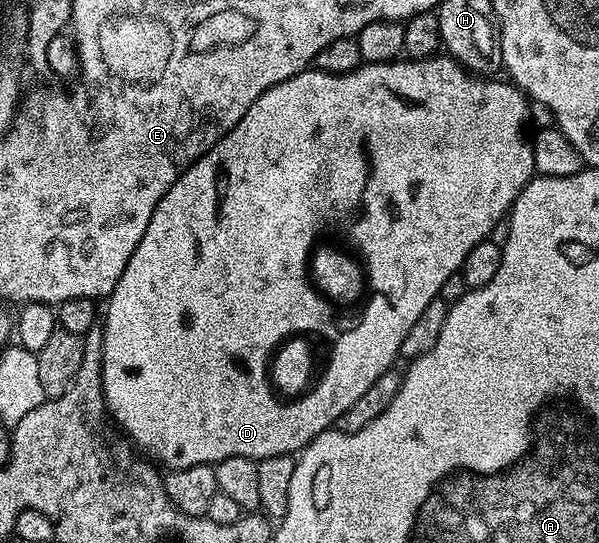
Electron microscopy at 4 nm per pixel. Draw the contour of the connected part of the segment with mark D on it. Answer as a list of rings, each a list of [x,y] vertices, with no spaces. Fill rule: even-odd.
[[[437,53],[430,59],[404,57],[390,63],[364,63],[358,69],[345,75],[309,69],[266,89],[266,93],[262,93],[262,97],[258,97],[258,101],[254,101],[254,105],[250,105],[246,113],[242,113],[242,121],[238,121],[238,125],[234,125],[234,129],[230,129],[230,133],[226,133],[219,139],[204,156],[195,159],[180,174],[178,181],[174,181],[174,185],[166,189],[162,201],[158,201],[150,217],[150,225],[146,225],[146,233],[142,233],[142,241],[138,241],[138,249],[130,253],[130,261],[126,261],[126,269],[122,269],[122,277],[118,277],[118,285],[114,285],[111,295],[107,296],[108,312],[105,315],[103,312],[102,315],[104,329],[102,385],[108,414],[121,432],[145,456],[153,460],[161,459],[166,465],[165,468],[177,471],[199,463],[215,465],[226,457],[250,457],[259,461],[275,455],[299,453],[303,451],[307,443],[314,441],[314,437],[318,437],[318,433],[327,431],[335,425],[338,417],[342,417],[342,413],[346,413],[346,409],[350,409],[350,405],[354,405],[354,401],[358,401],[358,397],[362,397],[362,393],[366,393],[366,389],[370,389],[370,385],[374,385],[374,381],[382,377],[382,373],[393,370],[395,363],[392,362],[400,355],[402,340],[405,339],[406,333],[410,333],[414,321],[418,321],[422,309],[426,309],[430,301],[438,298],[446,277],[459,272],[460,267],[466,261],[466,253],[470,253],[474,245],[489,238],[493,234],[491,231],[499,223],[501,226],[502,220],[511,212],[518,193],[522,193],[524,186],[536,175],[532,141],[529,132],[524,132],[524,126],[529,126],[530,123],[529,100],[515,83],[501,79],[500,77],[477,77],[447,54]]]

